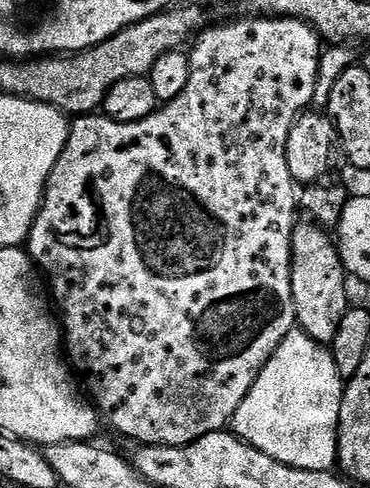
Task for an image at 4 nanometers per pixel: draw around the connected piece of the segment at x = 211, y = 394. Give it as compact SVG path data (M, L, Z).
M249 16L242 17L239 21L230 21L227 25L211 24L195 36L192 48L189 50L192 75L188 75L188 87L184 87L184 91L180 91L180 95L176 95L176 99L165 102L152 115L148 115L148 119L140 119L136 123L124 123L121 125L104 115L75 116L70 127L68 143L64 147L56 167L52 167L52 175L46 184L46 194L42 197L42 205L38 208L34 226L30 229L28 252L35 266L41 270L45 280L48 282L48 289L52 294L52 301L56 306L56 313L60 318L64 334L65 356L68 358L73 372L77 376L79 373L86 380L86 385L90 388L90 393L88 392L89 400L94 408L98 410L101 420L105 424L107 421L120 436L131 437L134 443L138 445L180 447L181 445L196 443L196 439L204 439L204 435L223 432L233 422L240 403L244 403L248 391L256 383L258 372L266 366L268 359L278 350L280 343L285 337L295 329L298 320L294 310L294 300L292 299L292 275L290 274L290 268L292 267L292 235L294 234L296 218L300 213L300 193L292 179L292 171L288 171L288 159L286 156L288 155L288 135L292 131L292 127L298 122L299 117L313 106L310 104L313 103L314 96L318 93L318 72L322 69L322 48L324 48L324 42L311 25L303 21L297 21L294 17Z

